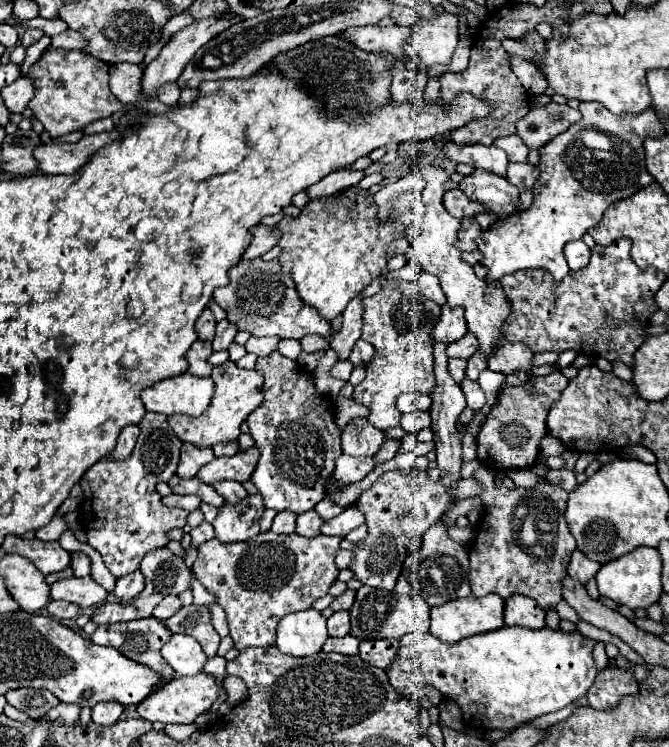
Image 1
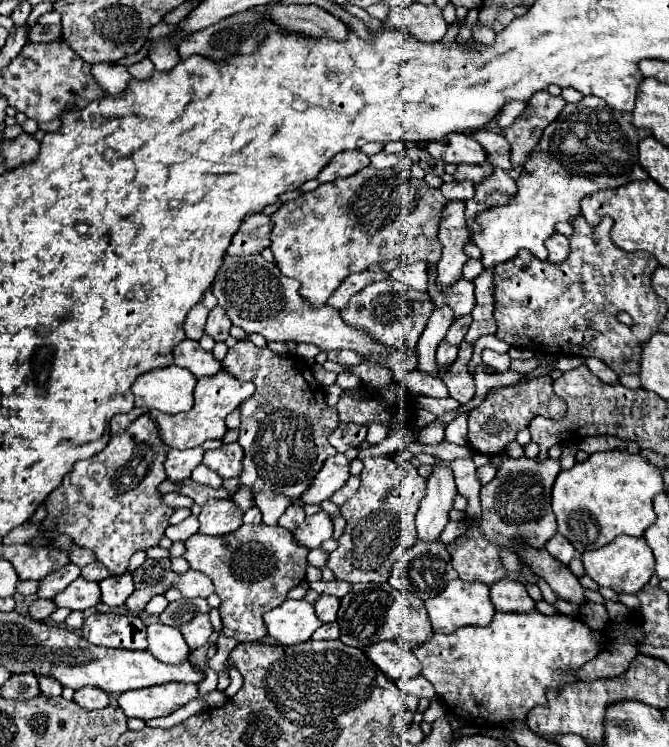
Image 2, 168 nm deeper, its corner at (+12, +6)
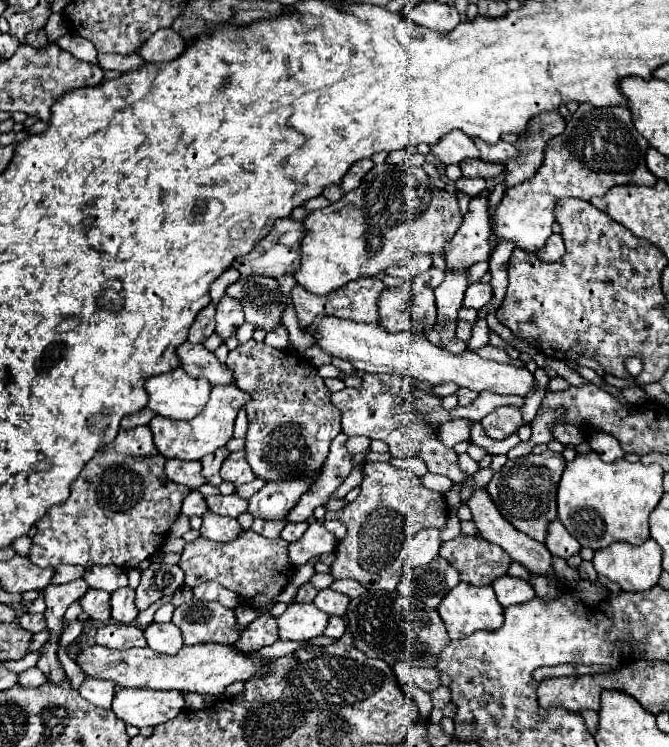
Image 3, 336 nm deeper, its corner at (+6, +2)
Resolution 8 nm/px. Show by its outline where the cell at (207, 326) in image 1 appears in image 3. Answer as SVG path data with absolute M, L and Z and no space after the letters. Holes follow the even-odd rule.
M208 304L206 308L200 310L200 314L196 316L194 324L188 330L188 342L192 344L202 344L208 336L214 334L216 328L216 320L214 320L214 304Z

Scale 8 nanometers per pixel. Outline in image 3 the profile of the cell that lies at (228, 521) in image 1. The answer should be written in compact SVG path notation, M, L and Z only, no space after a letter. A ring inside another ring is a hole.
M206 512L202 516L202 520L204 522L200 528L200 534L208 540L214 540L214 542L230 542L242 532L238 520L228 518L228 516L218 516L214 512Z

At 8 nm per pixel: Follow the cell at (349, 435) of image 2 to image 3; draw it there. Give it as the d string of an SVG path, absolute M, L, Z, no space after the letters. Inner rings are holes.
M352 436L352 438L348 438L348 442L346 442L346 448L348 448L348 452L350 452L352 456L366 452L368 446L370 446L370 438L366 438L366 436Z

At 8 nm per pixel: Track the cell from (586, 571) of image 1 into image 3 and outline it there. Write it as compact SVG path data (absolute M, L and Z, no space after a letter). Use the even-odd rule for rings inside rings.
M552 520L546 534L546 548L560 558L570 558L580 552L580 544L576 538L568 534L568 530L560 524L560 520Z

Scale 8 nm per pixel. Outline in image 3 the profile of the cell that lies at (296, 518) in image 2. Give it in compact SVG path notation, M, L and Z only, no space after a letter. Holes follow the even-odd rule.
M288 522L286 528L282 530L280 538L286 540L288 544L290 544L290 542L296 542L296 540L302 538L302 534L306 532L306 528L308 528L308 522L298 522L298 524L290 524L290 522Z

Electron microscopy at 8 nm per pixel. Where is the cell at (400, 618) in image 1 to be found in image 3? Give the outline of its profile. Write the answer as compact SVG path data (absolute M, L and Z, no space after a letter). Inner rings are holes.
M368 592L366 596L350 600L346 616L354 632L356 648L370 658L386 660L390 666L398 660L406 660L418 668L436 668L440 652L450 642L444 620L434 608L400 594Z

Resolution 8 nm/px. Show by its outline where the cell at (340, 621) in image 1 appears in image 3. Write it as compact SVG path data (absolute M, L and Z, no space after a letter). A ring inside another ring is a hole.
M324 588L318 592L318 596L314 598L314 604L326 612L328 616L342 616L346 612L350 598L346 594L338 594L332 588Z

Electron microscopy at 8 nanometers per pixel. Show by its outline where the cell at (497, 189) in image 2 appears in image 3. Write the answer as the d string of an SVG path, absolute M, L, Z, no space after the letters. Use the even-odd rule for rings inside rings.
M472 198L468 212L464 214L462 226L454 238L444 246L446 270L460 272L476 262L488 260L490 256L490 218L488 198Z

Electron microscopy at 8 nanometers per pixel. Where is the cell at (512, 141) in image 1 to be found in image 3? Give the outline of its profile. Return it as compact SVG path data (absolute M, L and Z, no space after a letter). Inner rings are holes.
M474 140L474 144L480 150L480 158L486 162L506 162L510 156L518 156L518 150L504 140L500 140L496 144L486 144L484 140Z

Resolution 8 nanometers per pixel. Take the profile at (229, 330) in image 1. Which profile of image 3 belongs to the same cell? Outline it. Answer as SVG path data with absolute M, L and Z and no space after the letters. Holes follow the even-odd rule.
M224 296L216 304L216 332L222 336L222 340L226 340L228 336L236 334L238 326L242 324L244 324L242 304L232 296Z

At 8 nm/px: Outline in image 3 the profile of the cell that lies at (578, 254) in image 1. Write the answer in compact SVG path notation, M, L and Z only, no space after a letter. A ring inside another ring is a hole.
M552 234L548 240L546 240L546 244L544 244L544 248L542 250L538 250L538 258L542 260L542 262L558 262L560 260L560 256L564 256L564 240L562 240L562 236L560 234Z

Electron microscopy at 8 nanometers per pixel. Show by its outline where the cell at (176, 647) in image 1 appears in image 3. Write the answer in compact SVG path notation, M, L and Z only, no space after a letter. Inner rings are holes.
M152 622L146 630L144 630L148 648L152 648L158 654L176 654L184 642L182 642L182 632L176 624L168 622L168 624L156 624Z

